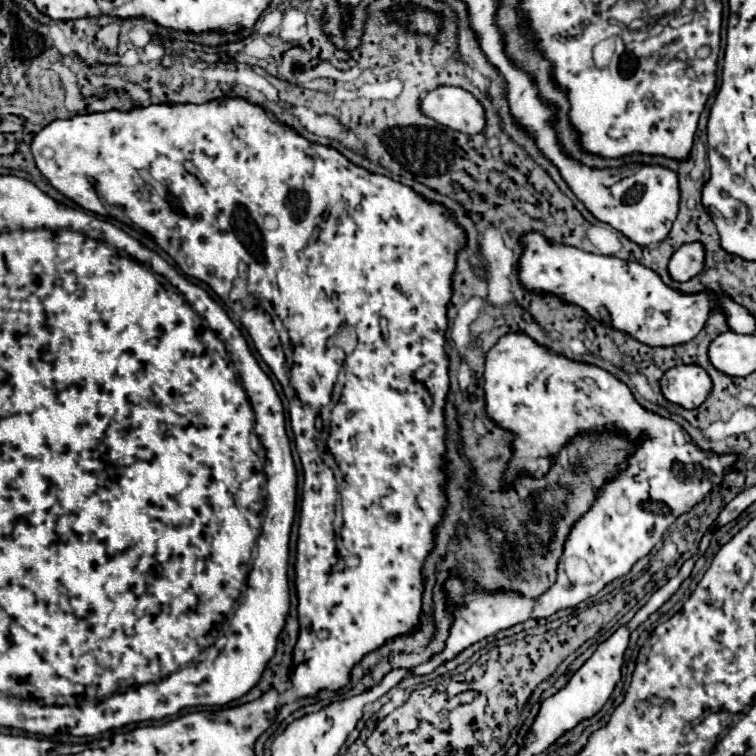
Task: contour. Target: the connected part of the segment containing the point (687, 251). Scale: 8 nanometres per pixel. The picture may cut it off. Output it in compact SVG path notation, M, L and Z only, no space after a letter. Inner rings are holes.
M698 242L680 246L668 264L668 274L676 282L688 282L694 278L704 266L704 248Z

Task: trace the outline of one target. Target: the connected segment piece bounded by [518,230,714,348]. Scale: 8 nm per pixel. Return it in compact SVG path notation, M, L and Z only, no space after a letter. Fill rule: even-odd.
M536 230L522 234L520 242L524 252L520 256L518 278L526 284L526 288L554 292L560 300L582 308L590 318L604 322L614 330L626 332L646 346L668 348L674 344L686 344L704 328L710 314L714 296L708 292L692 296L680 294L668 288L654 270L638 262L584 252L568 244L556 244Z

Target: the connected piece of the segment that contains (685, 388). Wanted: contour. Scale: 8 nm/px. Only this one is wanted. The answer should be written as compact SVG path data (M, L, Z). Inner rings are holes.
M674 366L660 378L664 398L686 410L698 408L710 394L710 376L700 366Z

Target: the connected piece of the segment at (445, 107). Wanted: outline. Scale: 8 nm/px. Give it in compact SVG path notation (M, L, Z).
M438 86L426 92L420 110L438 124L464 134L478 134L486 124L482 104L470 92L454 86Z

